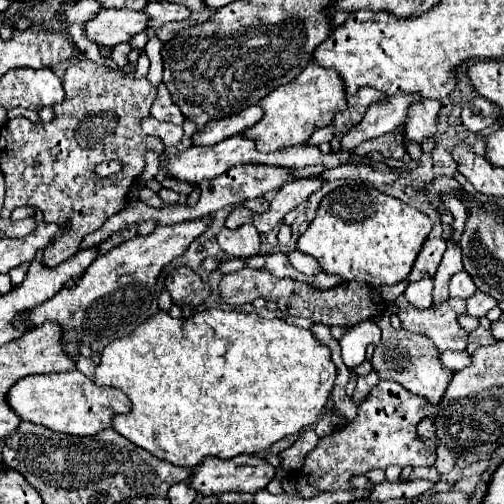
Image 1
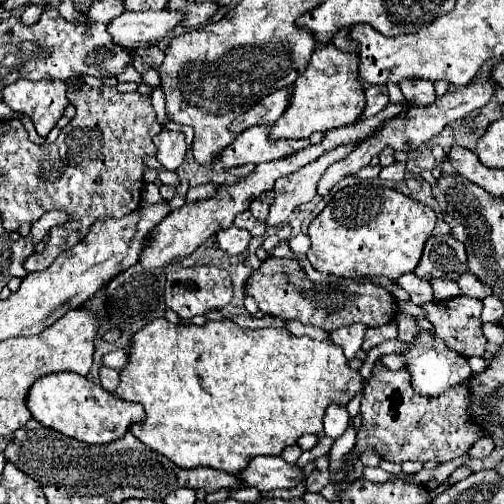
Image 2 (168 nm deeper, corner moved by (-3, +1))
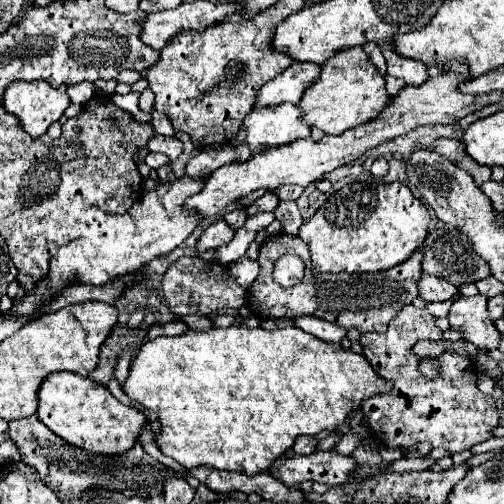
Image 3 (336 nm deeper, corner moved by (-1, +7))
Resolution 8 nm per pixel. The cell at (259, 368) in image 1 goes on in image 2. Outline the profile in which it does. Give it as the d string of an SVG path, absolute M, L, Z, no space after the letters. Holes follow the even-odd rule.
M158 317L158 319L150 321L146 327L142 327L138 333L134 333L128 349L130 349L130 359L128 359L128 365L120 371L120 385L116 389L116 395L124 401L140 403L146 411L146 421L136 423L134 427L130 427L130 431L144 445L162 453L164 457L168 457L172 463L176 463L182 469L214 467L214 469L236 475L240 471L244 471L250 465L250 461L258 455L280 455L286 447L294 445L298 441L298 437L304 433L320 435L322 433L322 417L326 413L326 407L330 403L348 405L350 399L364 389L364 379L362 379L360 371L350 369L350 365L348 365L348 361L346 361L346 357L338 345L334 345L330 341L314 341L310 337L294 337L284 327L282 329L242 329L236 323L232 323L230 319L206 321L204 325L198 327L192 323L174 325L174 323L166 321L164 317Z

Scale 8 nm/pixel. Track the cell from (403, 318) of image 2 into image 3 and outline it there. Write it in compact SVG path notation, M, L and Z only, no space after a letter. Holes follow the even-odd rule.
M404 305L390 321L386 333L364 333L360 337L364 357L384 381L392 383L388 393L370 397L370 401L362 401L360 405L372 437L384 447L410 449L428 443L430 447L446 449L452 455L486 441L498 425L498 409L490 395L478 391L472 359L458 353L444 353L440 355L442 375L428 381L418 373L420 359L412 353L412 345L418 339L440 341L442 333L434 325L434 317L426 309L416 309L414 305Z

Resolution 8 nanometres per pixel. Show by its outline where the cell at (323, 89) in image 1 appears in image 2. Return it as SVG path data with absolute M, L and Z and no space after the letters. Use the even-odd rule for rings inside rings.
M326 45L314 51L306 71L296 79L292 87L292 101L284 115L274 123L272 139L308 139L312 133L326 133L330 129L356 123L366 107L364 85L358 79L360 59L356 53L346 53L334 45Z

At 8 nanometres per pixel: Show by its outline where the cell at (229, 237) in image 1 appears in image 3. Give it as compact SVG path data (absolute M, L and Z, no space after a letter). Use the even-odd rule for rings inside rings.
M214 221L200 237L200 241L196 243L198 251L206 251L212 247L220 247L226 245L226 241L230 241L230 237L234 237L234 229L226 223L226 221Z

